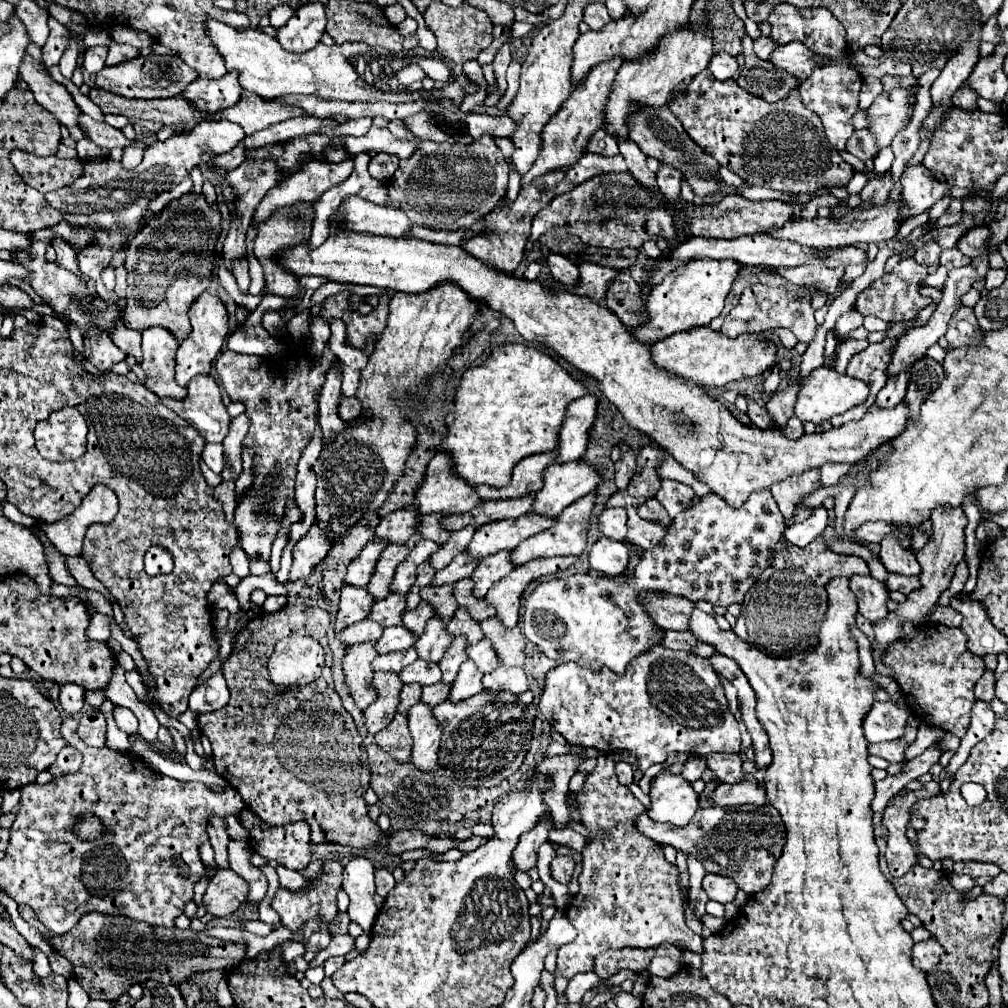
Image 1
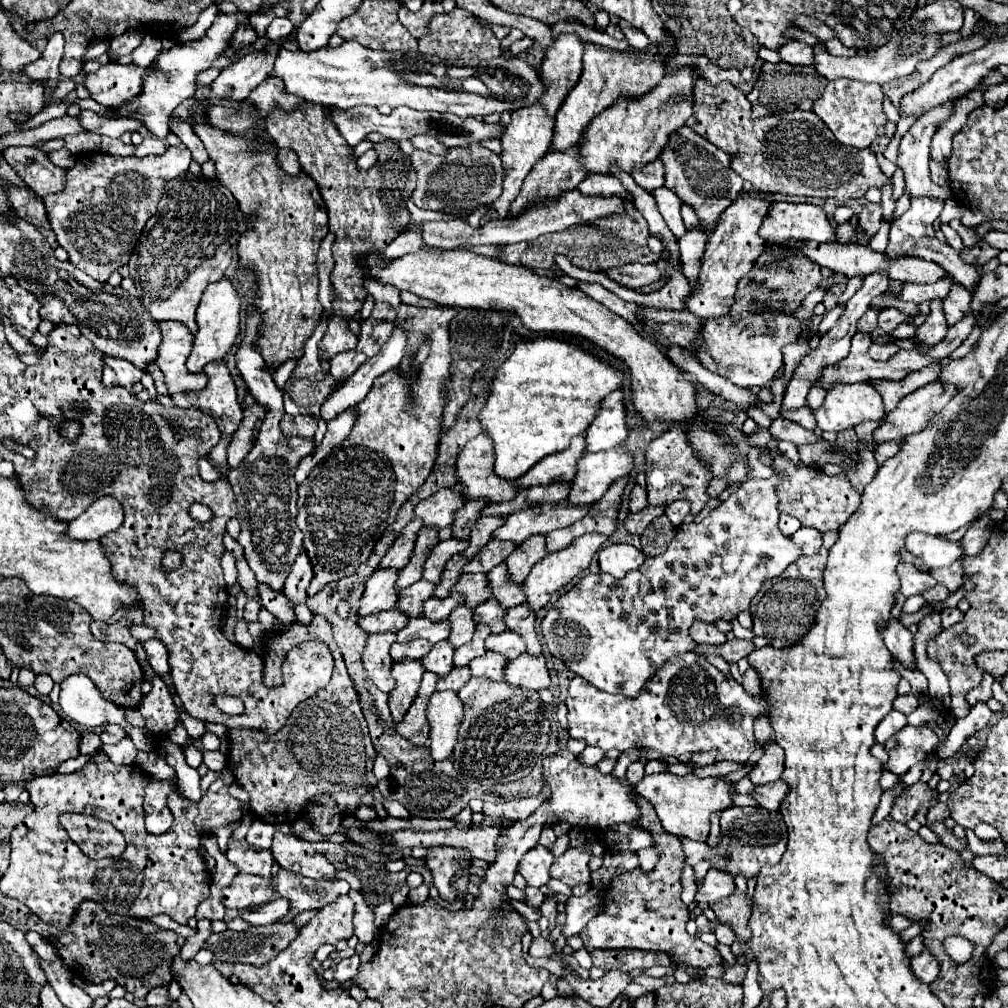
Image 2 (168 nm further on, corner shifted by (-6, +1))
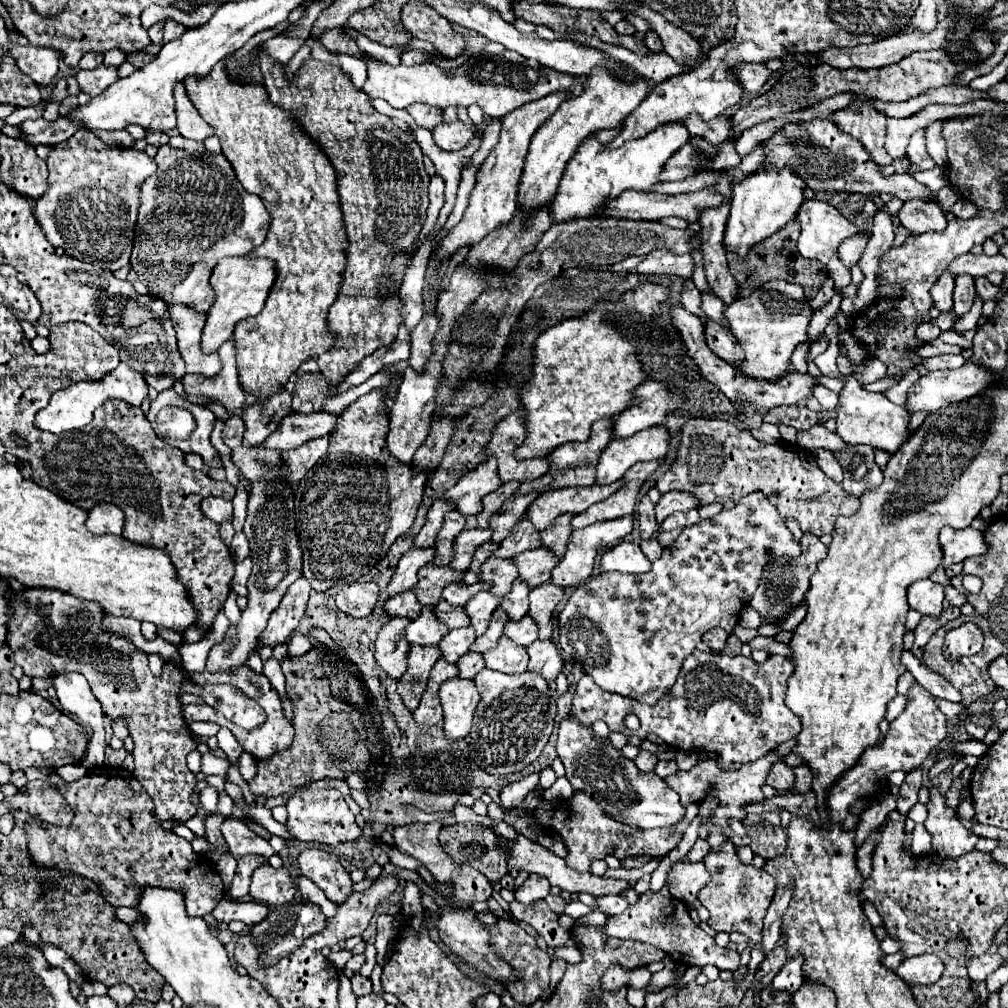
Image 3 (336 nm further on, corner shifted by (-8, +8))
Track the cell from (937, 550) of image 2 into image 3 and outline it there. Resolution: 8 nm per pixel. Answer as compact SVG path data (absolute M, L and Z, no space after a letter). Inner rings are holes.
M942 528L940 532L940 544L944 550L942 566L952 566L956 562L964 562L970 556L980 556L988 552L988 544L984 540L984 534L974 528L966 528L962 532L954 528Z

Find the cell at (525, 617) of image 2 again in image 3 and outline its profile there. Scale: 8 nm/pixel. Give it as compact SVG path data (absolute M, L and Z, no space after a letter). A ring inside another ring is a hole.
M554 582L540 584L530 592L530 614L538 624L540 638L552 636L552 614L556 604L562 600L562 596L564 596L564 588Z

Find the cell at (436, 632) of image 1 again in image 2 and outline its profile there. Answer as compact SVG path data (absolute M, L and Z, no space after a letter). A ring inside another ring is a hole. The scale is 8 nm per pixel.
M458 605L450 617L448 617L448 623L450 623L450 637L448 637L448 643L456 649L464 643L468 643L472 639L472 633L474 633L474 619L472 619L472 611L466 609L464 605Z

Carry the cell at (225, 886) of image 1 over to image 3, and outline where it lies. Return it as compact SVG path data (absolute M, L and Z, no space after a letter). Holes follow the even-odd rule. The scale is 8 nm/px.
M270 864L260 866L252 874L250 896L266 906L286 906L294 902L298 886L286 868L272 868Z

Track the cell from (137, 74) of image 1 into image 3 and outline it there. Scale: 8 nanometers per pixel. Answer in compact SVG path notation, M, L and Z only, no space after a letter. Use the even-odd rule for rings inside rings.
M98 66L96 70L78 70L76 72L76 82L80 86L80 92L88 96L98 96L102 90L106 90L110 84L118 80L118 68L114 66Z

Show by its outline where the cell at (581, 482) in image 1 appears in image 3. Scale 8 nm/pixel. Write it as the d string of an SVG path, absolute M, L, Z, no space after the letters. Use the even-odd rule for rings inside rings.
M652 426L630 438L614 440L598 460L596 484L612 484L620 480L636 462L648 462L666 456L670 448L670 434L666 426Z

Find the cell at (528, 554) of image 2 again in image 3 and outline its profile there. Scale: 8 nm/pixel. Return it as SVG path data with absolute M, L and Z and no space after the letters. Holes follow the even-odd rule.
M562 514L558 520L554 520L554 524L550 524L550 528L540 532L542 534L542 546L550 548L556 556L562 556L566 552L568 538L572 534L572 526L570 526L572 518L574 518L574 514Z

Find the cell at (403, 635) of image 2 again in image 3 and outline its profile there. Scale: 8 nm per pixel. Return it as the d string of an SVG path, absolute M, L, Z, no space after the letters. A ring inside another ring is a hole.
M440 600L436 606L436 616L450 628L464 628L470 624L470 618L464 610L464 606L454 606L454 604L446 604L446 600Z

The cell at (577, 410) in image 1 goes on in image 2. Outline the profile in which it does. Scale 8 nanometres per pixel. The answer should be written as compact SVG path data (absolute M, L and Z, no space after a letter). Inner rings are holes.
M612 391L606 399L600 401L600 407L596 409L594 421L586 429L586 453L598 453L608 451L612 447L618 447L628 431L626 431L626 413L622 405L622 391Z

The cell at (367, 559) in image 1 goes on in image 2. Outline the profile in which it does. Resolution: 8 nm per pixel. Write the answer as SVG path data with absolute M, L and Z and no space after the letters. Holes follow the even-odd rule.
M416 519L412 523L408 523L400 535L394 539L394 543L388 547L386 555L380 561L380 569L400 569L404 567L404 563L408 563L408 555L412 553L412 543L416 541L416 535L420 531L420 523L416 523Z

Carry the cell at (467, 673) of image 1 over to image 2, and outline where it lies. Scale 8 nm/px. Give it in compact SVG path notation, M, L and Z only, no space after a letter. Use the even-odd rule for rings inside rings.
M486 651L482 657L476 657L468 667L472 677L484 677L490 681L502 681L502 669L506 667L506 659L492 651Z

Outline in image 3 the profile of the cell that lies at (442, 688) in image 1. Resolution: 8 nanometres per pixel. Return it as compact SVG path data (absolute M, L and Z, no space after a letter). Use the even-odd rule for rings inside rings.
M468 652L466 656L462 656L462 660L458 660L458 668L460 668L460 674L462 678L474 678L482 668L484 668L484 658L482 654L476 654L476 652Z

